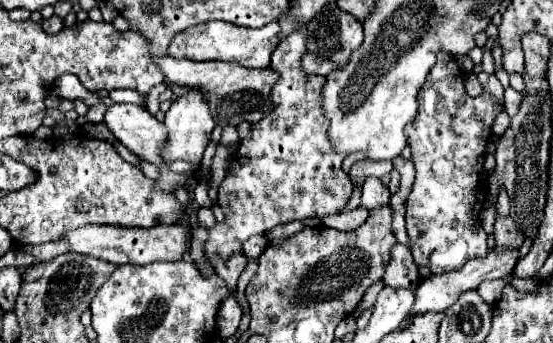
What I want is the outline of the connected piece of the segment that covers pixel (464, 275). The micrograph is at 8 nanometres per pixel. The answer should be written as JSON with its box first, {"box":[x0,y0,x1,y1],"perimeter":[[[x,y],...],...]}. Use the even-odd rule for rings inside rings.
{"box":[409,248,519,316],"perimeter":[[[505,248],[505,250],[491,250],[487,256],[483,258],[473,258],[469,260],[461,270],[457,272],[445,272],[445,274],[431,274],[429,278],[425,278],[419,288],[417,288],[417,298],[415,298],[415,304],[409,312],[409,316],[413,314],[425,314],[425,312],[445,312],[451,304],[457,302],[457,298],[467,292],[467,290],[475,290],[483,280],[493,280],[493,278],[507,278],[509,272],[515,268],[519,260],[519,250],[511,250],[511,248]]]}

